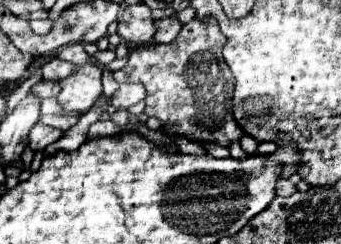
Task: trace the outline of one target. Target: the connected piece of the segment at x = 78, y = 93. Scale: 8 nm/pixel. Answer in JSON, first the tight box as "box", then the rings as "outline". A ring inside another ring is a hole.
{"box":[58,66,102,112],"outline":[[[82,66],[70,78],[62,80],[58,102],[66,112],[88,112],[102,96],[102,68]]]}

